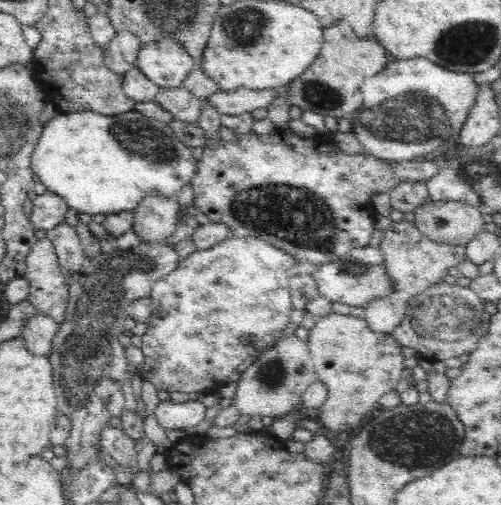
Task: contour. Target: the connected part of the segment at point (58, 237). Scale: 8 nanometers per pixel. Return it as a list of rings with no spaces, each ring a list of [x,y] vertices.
[[[64,221],[53,230],[47,231],[46,239],[52,241],[61,268],[72,274],[82,272],[88,259],[84,256],[82,242],[78,238],[75,228]]]

